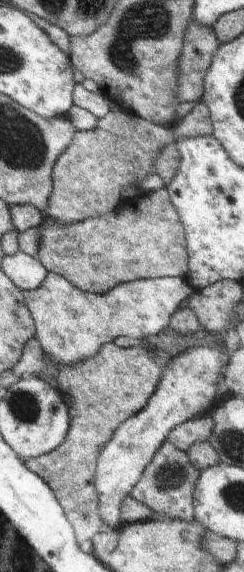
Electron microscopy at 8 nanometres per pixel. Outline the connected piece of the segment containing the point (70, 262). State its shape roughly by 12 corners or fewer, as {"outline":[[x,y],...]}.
{"outline":[[165,188],[72,224],[44,218],[37,260],[80,292],[185,277]]}

